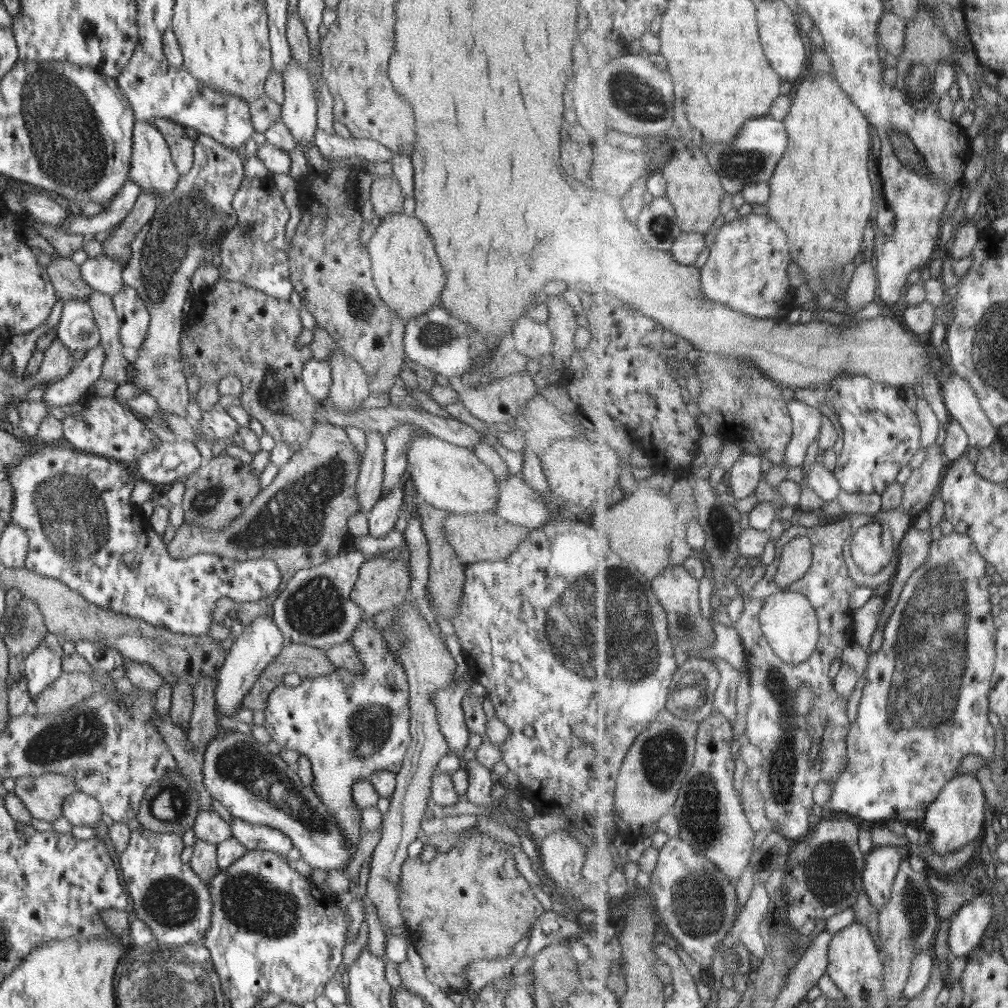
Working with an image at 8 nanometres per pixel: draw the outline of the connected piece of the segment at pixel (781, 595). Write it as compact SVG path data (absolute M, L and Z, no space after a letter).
M785 590L772 595L761 611L761 622L766 636L770 639L776 652L796 665L808 662L818 650L822 638L821 618L813 600L803 592Z

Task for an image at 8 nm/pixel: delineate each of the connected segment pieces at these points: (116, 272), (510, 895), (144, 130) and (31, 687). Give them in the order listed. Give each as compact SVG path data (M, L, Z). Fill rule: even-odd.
M103 254L93 258L87 257L86 262L79 267L82 278L92 290L110 295L112 298L121 291L124 282L121 275L123 266L120 261Z
M470 828L467 834L460 834L458 843L453 847L452 850L446 853L440 853L436 848L436 855L432 861L425 860L423 856L417 858L408 859L404 862L401 872L400 872L400 885L398 885L398 897L399 897L399 907L401 908L401 915L403 916L403 924L408 927L413 937L413 944L418 955L422 958L422 964L425 964L424 973L427 979L438 986L439 994L452 994L456 991L466 992L470 986L466 983L466 967L469 967L470 963L485 959L485 960L502 960L511 955L514 946L518 944L519 940L524 938L524 933L528 932L531 926L534 926L535 922L538 920L539 916L546 910L542 908L542 904L538 902L535 897L531 886L526 881L526 878L520 874L518 869L516 869L517 862L514 858L514 853L508 849L506 844L494 841L494 838L490 838L487 835L477 832L475 828Z
M135 122L133 128L133 145L131 154L131 169L127 181L141 186L143 191L158 193L161 198L170 194L181 175L171 157L170 145L165 136L158 132L151 122Z
M48 632L38 646L21 660L31 702L62 674L62 645L58 635Z

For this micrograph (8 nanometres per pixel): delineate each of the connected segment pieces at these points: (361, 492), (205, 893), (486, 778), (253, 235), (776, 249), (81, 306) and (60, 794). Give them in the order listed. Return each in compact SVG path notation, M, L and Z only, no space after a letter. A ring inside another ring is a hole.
M367 432L366 439L367 447L361 459L356 492L360 511L368 514L381 498L381 488L384 484L385 444L378 432Z
M140 827L130 834L129 844L119 854L120 870L128 895L132 898L134 917L143 920L152 931L161 946L184 946L194 944L206 934L210 928L213 900L208 885L202 882L189 864L180 858L185 848L178 833L160 833Z
M466 749L460 752L462 767L469 773L469 787L466 798L474 805L489 805L492 802L492 784L496 777L489 765L480 763L476 757L477 750Z
M245 177L232 201L238 220L224 233L220 244L219 276L254 287L277 300L290 300L293 283L289 279L289 262L285 251L286 224L290 211L272 178Z
M754 214L744 215L743 217L736 217L733 221L727 223L725 222L721 227L720 231L715 237L715 242L710 246L710 255L700 269L702 270L702 288L710 295L710 298L717 300L718 302L723 302L729 304L732 308L739 310L740 312L746 313L747 315L752 315L758 318L773 318L780 319L786 318L792 310L796 310L796 287L792 284L790 280L790 274L788 274L788 268L790 264L795 262L793 259L792 247L790 246L790 237L786 229L770 214Z
M84 299L65 301L57 328L57 338L72 352L96 348L101 344L96 321Z
M44 773L33 777L32 782L24 788L24 796L22 796L22 788L20 788L20 780L18 780L18 788L14 790L15 795L22 801L22 804L28 808L28 812L32 818L45 820L52 823L61 817L62 804L67 796L71 796L77 791L77 786L70 775L59 775L54 773Z

